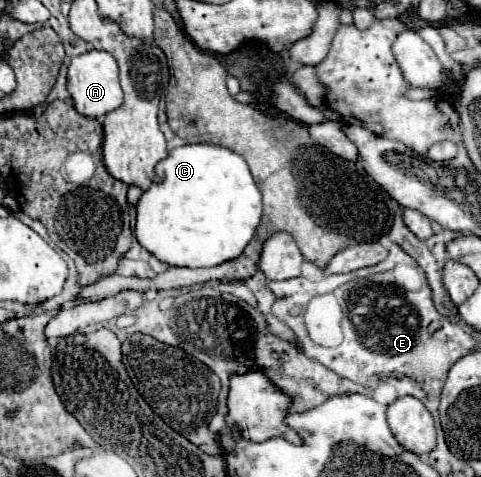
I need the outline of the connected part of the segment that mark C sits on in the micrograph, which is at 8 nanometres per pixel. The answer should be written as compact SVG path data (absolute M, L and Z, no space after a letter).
M211 143L183 145L175 147L163 161L159 161L155 173L161 177L161 183L153 183L141 195L135 225L135 237L149 253L173 267L215 267L237 259L243 253L261 223L263 199L241 155Z

